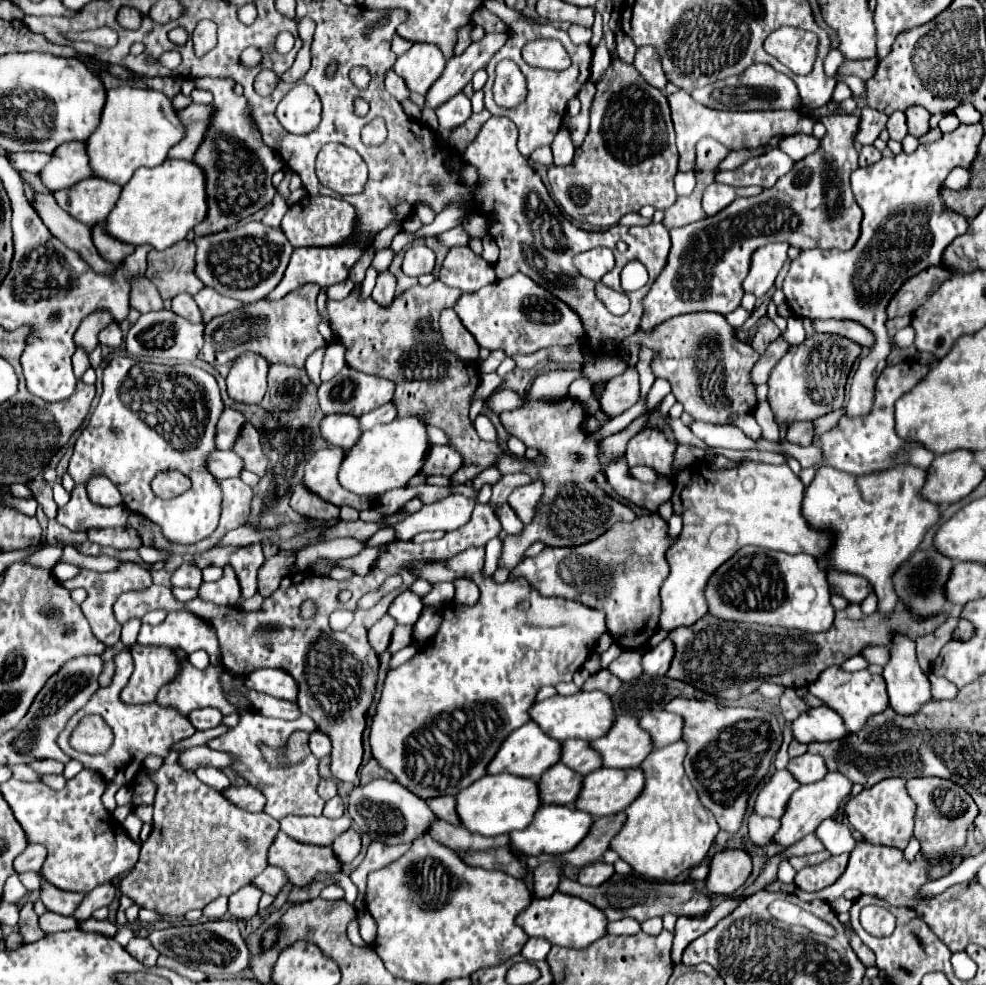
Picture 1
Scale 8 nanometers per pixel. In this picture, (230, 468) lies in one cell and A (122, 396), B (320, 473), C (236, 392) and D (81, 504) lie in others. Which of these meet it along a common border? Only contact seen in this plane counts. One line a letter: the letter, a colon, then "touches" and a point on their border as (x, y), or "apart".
A: touches (209, 469)
B: apart
C: apart
D: apart

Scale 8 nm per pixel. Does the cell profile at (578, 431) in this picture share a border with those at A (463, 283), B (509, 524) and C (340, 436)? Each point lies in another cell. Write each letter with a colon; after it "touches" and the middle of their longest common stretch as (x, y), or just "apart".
A: apart
B: touches (518, 532)
C: apart

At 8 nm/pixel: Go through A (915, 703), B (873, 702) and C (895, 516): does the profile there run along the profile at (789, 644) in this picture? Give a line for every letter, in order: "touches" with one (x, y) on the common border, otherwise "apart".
A: touches (901, 634)
B: touches (821, 673)
C: touches (890, 614)

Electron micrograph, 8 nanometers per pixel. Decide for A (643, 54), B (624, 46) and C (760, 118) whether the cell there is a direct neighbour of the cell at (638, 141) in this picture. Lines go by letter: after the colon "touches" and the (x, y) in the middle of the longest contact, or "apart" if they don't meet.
A: touches (645, 79)
B: touches (624, 60)
C: touches (678, 157)

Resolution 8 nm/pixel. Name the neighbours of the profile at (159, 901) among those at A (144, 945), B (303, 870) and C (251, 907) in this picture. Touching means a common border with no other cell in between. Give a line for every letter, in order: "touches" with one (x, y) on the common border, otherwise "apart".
A: apart
B: touches (270, 846)
C: touches (239, 889)

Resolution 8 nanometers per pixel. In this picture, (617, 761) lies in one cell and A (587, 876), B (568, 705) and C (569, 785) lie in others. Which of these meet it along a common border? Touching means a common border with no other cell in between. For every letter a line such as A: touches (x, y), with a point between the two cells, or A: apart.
A: apart
B: touches (607, 731)
C: apart

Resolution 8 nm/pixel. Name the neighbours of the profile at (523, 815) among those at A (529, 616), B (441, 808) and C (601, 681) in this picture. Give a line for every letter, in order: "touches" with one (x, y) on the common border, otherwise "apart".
A: touches (470, 784)
B: touches (457, 812)
C: apart

